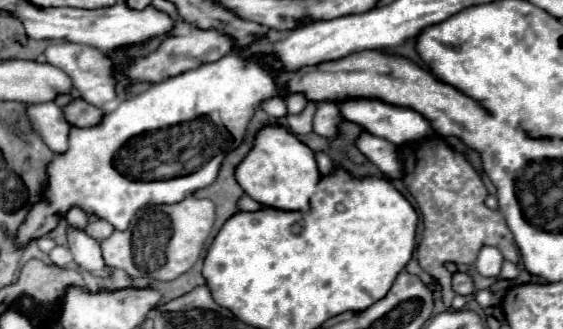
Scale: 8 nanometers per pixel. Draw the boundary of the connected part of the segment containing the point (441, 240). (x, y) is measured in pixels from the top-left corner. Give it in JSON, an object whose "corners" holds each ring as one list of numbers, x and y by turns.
{"corners":[[433,139,403,145,399,149,399,155,405,165,403,181,415,197,425,219,423,239,417,247,419,265,439,281,443,303,447,309,451,309,451,299,455,297,455,293,451,289,451,275,443,267,445,261,475,263,479,249,493,245,503,253,507,261,519,263,519,249,515,247,513,235,505,225,503,215,485,207,487,189,461,153,455,153,451,147,447,147,443,139]]}

